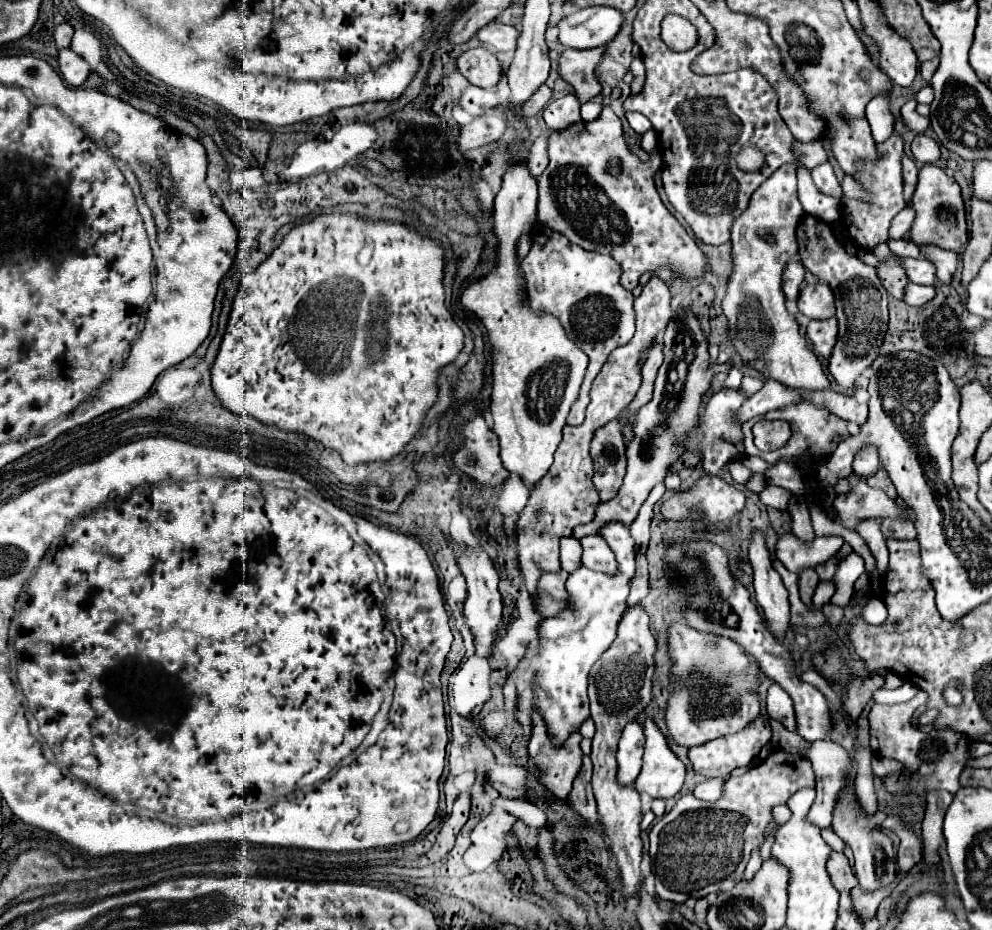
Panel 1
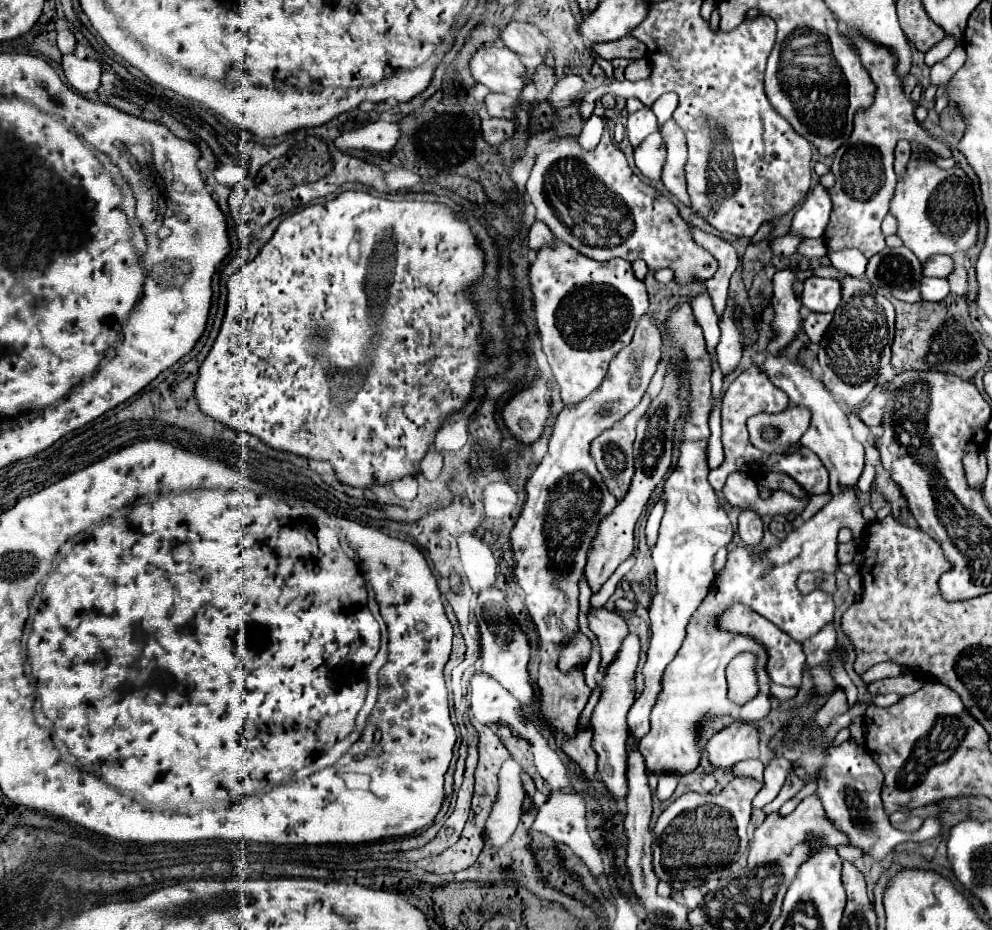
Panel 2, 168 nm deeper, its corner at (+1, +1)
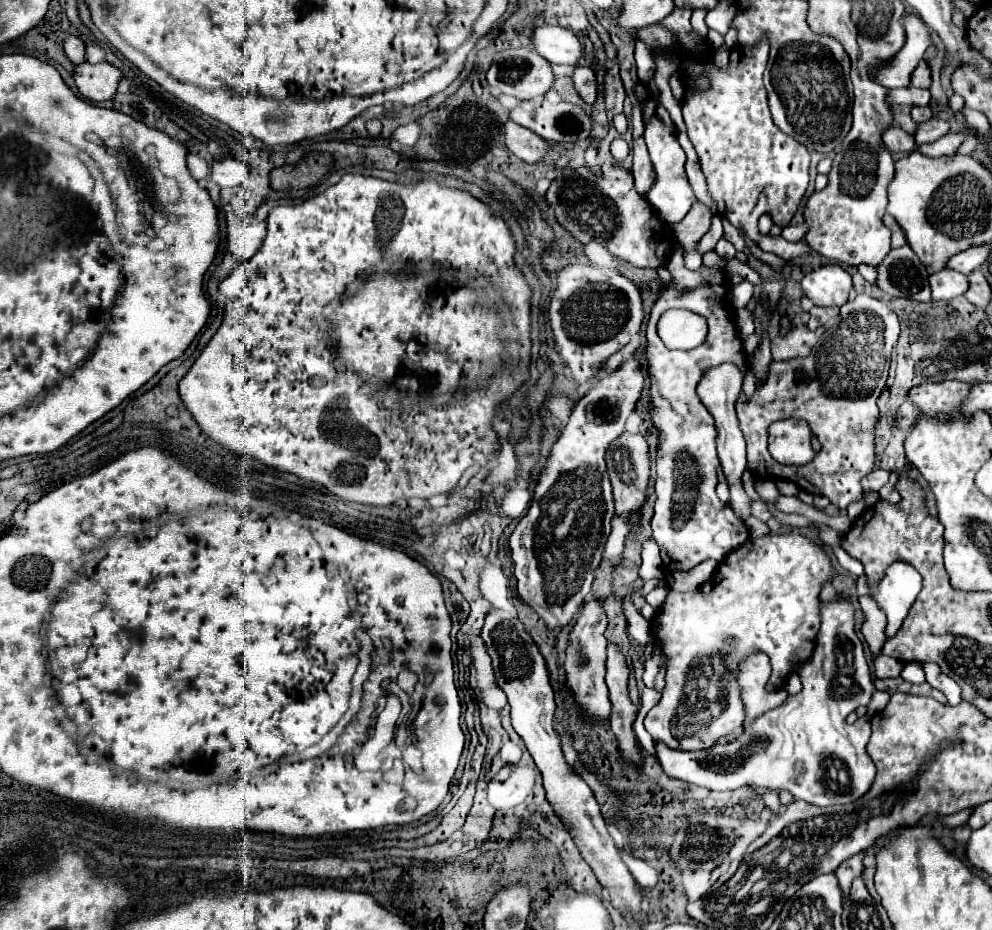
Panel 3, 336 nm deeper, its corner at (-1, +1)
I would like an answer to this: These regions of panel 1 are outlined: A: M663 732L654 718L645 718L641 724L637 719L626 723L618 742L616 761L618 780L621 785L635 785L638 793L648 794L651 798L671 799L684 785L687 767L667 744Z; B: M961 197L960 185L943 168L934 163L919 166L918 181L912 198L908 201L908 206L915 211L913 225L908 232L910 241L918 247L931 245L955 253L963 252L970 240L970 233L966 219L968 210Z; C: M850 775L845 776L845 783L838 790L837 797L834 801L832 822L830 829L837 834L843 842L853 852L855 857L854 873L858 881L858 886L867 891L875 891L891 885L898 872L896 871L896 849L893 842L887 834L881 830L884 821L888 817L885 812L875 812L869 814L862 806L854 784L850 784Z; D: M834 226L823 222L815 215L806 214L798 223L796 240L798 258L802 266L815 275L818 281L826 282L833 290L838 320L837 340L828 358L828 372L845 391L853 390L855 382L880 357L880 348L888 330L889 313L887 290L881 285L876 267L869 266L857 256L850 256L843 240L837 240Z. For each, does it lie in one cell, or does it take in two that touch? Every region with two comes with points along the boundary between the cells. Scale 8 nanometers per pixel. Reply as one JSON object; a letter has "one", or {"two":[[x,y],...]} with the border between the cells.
{"A":{"two":[[643,724],[645,741],[640,771],[637,774],[635,784]]},"B":"one","C":"one","D":"one"}

